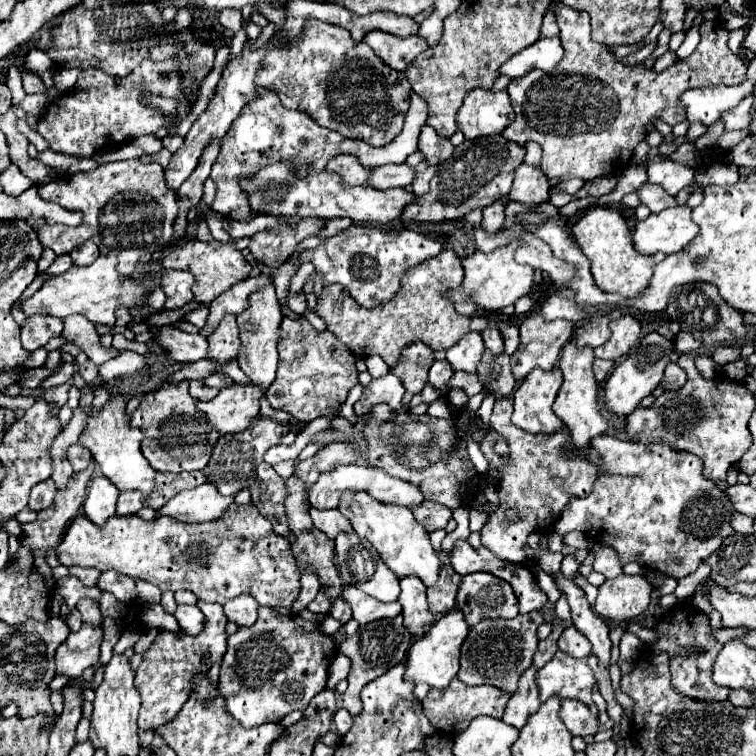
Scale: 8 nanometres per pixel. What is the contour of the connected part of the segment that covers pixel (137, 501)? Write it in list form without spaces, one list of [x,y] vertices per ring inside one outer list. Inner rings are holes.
[[[121,491],[117,501],[117,515],[135,515],[143,507],[143,497],[139,491]]]

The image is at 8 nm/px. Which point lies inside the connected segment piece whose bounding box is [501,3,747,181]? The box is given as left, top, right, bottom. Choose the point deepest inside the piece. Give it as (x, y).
(588, 114)

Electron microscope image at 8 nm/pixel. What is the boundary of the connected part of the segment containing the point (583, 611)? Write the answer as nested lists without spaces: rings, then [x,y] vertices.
[[[563,573],[555,575],[555,585],[567,597],[567,603],[571,605],[571,617],[573,617],[575,629],[591,641],[593,653],[599,657],[599,661],[609,665],[609,653],[611,653],[609,625],[599,615],[595,615],[595,611],[591,609],[583,589],[579,589]]]

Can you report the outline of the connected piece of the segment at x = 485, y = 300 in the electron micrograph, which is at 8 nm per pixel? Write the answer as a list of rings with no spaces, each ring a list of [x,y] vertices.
[[[511,243],[507,247],[499,247],[491,253],[475,251],[473,255],[465,257],[463,259],[463,269],[465,269],[463,283],[457,289],[449,289],[445,297],[453,303],[473,301],[477,307],[487,309],[487,311],[499,311],[507,305],[513,305],[519,297],[529,293],[529,289],[533,285],[533,269],[527,265],[519,265],[513,259],[515,249],[517,249],[517,243]]]

